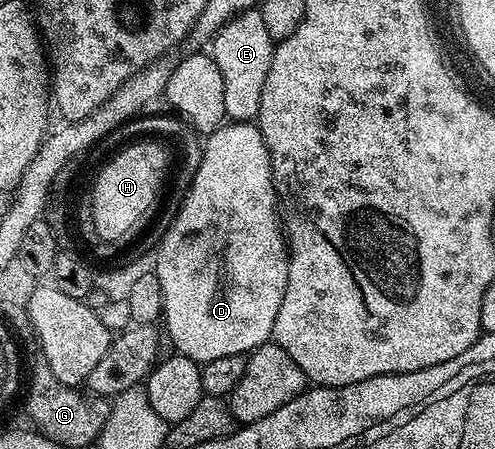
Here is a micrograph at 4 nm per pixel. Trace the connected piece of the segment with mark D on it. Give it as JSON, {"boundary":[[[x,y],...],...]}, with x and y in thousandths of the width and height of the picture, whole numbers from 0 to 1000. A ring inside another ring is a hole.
{"boundary":[[[499,269],[457,274],[412,307],[406,361],[343,510],[313,557],[313,572],[317,572],[313,606],[321,621],[321,639],[329,639],[329,684],[333,686],[329,733],[333,724],[352,773],[358,775],[352,780],[364,793],[384,795],[394,806],[412,808],[426,800],[442,800],[448,791],[501,791],[549,753],[556,702],[564,702],[564,675],[572,675],[572,648],[580,639],[584,559],[580,528],[572,517],[572,492],[564,481],[560,421],[552,414],[552,374],[539,336],[539,318],[517,276]]]}

